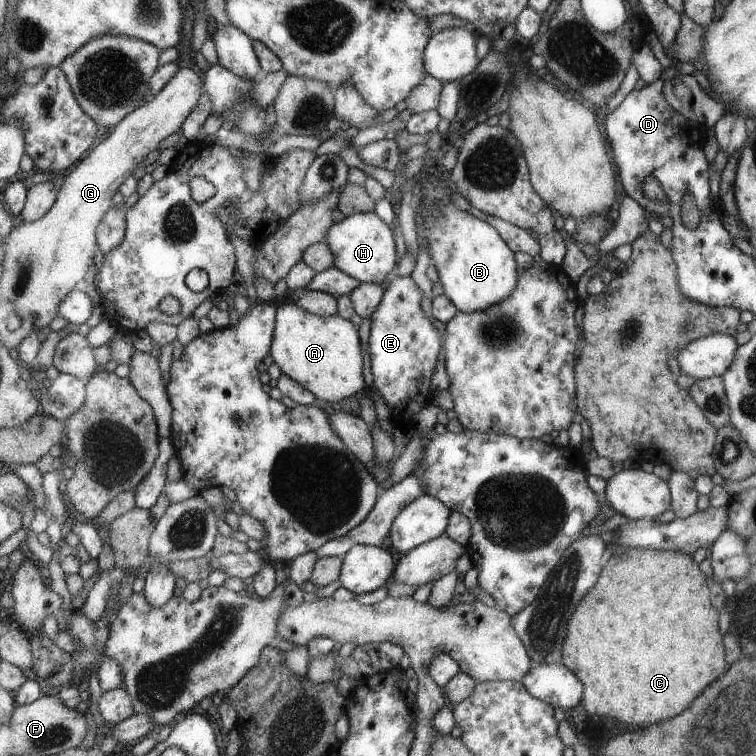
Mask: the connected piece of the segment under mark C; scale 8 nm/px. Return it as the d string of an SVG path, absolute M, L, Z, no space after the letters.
M627 549L612 555L607 561L603 561L602 570L594 581L595 584L587 590L587 594L575 606L575 610L567 622L565 638L561 645L561 663L583 684L583 694L581 694L579 703L587 713L620 721L629 729L647 727L658 721L675 717L683 710L688 709L696 701L696 698L716 681L717 676L721 677L721 674L724 674L725 662L723 662L721 634L717 632L717 612L709 604L709 592L705 586L706 576L701 574L701 570L697 566L698 564L691 560L691 556L670 549Z

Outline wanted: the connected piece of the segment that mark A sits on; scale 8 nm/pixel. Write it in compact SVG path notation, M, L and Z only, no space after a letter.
M290 300L277 305L270 356L281 373L329 403L349 398L363 388L363 356L357 330L337 314L317 316Z

